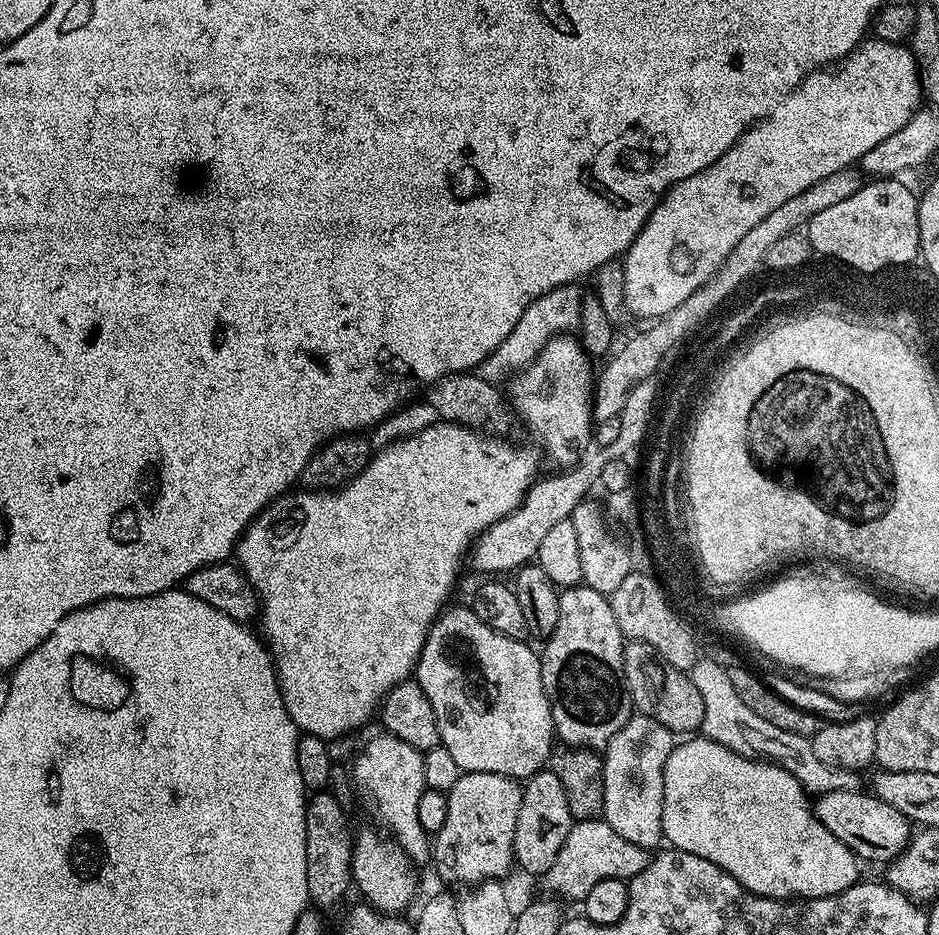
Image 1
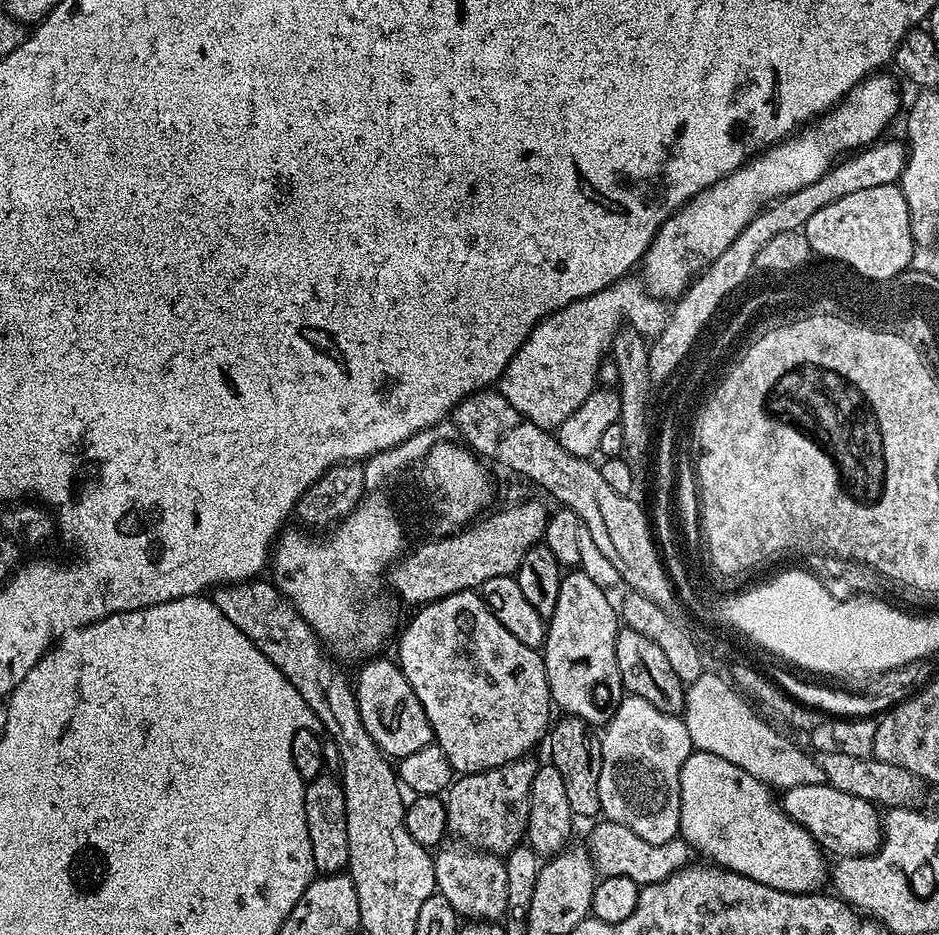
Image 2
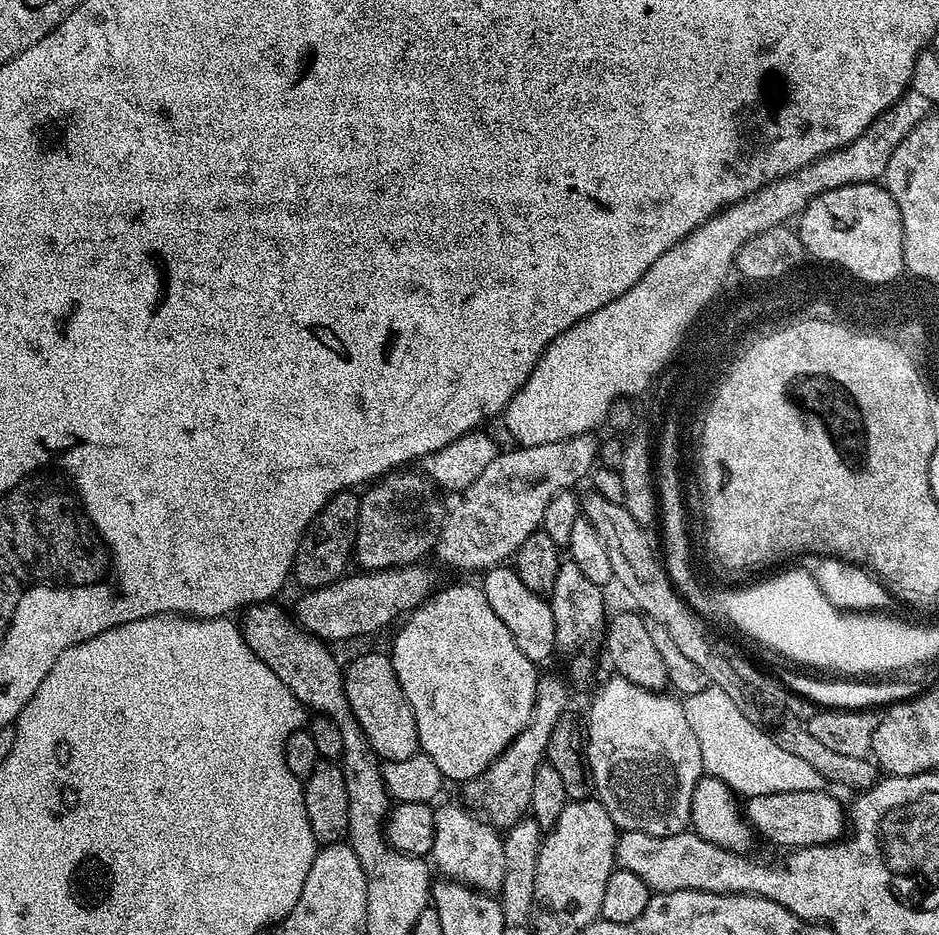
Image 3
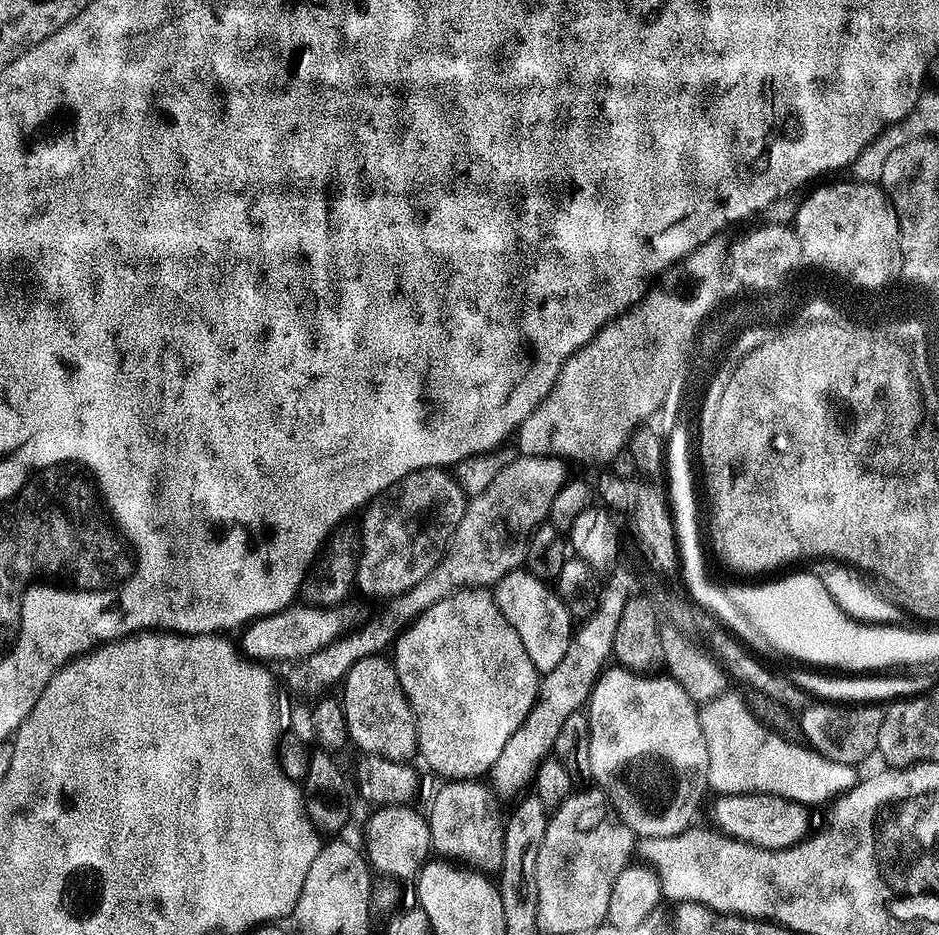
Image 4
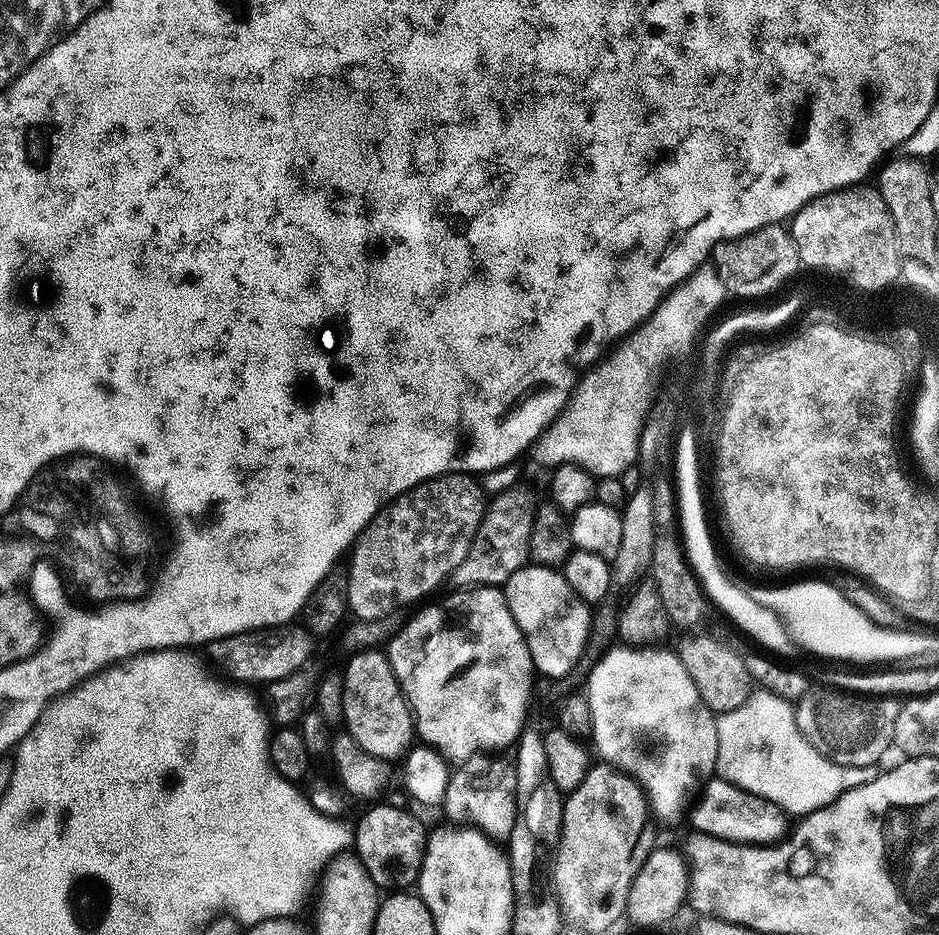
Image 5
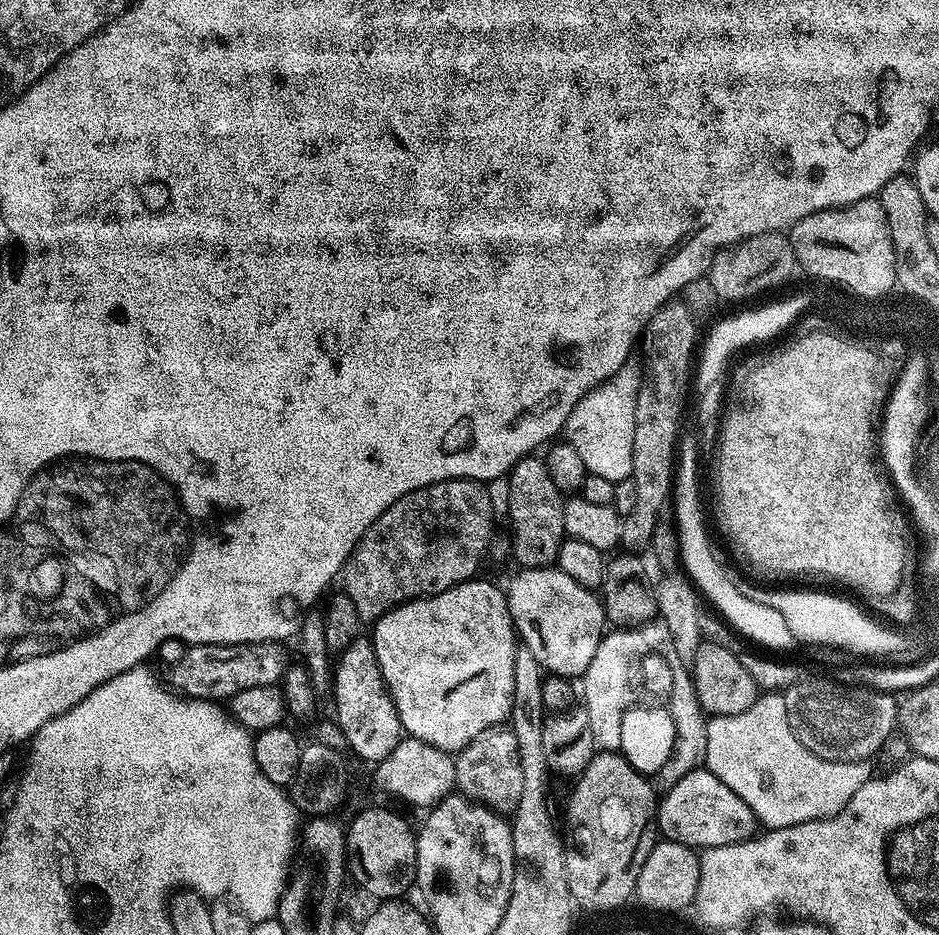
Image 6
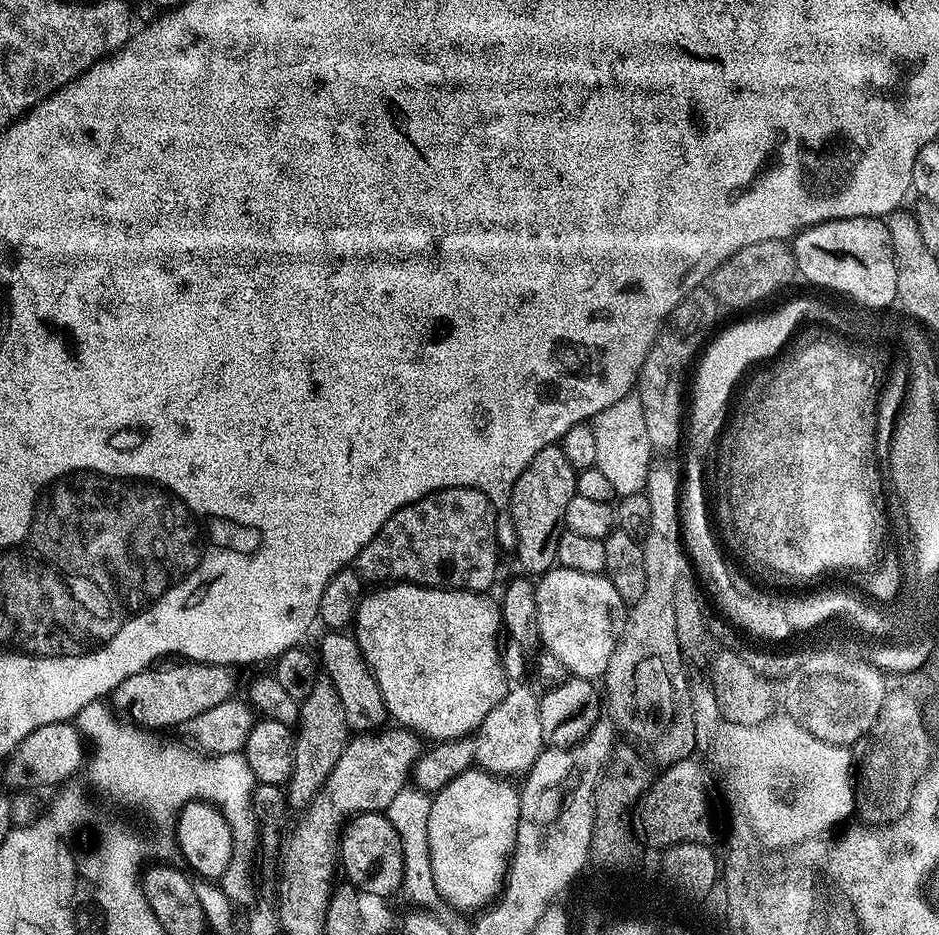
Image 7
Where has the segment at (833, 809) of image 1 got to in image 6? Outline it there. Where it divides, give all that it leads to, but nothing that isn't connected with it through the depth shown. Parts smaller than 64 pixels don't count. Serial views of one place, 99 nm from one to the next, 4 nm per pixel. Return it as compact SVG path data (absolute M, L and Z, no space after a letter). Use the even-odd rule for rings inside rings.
M697 766L680 774L668 793L661 795L656 808L656 824L659 835L666 840L685 844L688 848L703 850L740 844L753 839L758 821L750 806L708 771L707 767Z

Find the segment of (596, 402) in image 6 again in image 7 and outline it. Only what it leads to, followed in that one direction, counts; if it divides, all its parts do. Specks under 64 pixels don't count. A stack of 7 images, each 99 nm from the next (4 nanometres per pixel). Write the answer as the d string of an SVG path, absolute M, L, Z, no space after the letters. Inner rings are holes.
M639 395L623 396L620 400L609 405L608 408L602 409L596 416L592 417L590 427L595 441L596 463L594 466L598 470L602 470L602 474L606 474L607 480L614 486L617 497L642 492L650 471L648 459L654 456L654 452L648 443L648 435L644 432L644 415L642 414Z

